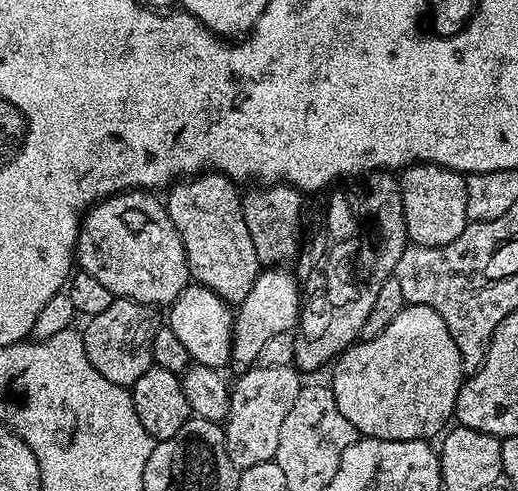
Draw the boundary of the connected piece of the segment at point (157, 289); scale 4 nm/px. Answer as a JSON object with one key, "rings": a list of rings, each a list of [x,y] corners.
{"rings":[[[130,190],[94,204],[81,221],[75,264],[107,286],[114,298],[170,306],[190,285],[191,277],[179,230],[175,230],[164,203],[153,196],[149,190]]]}

